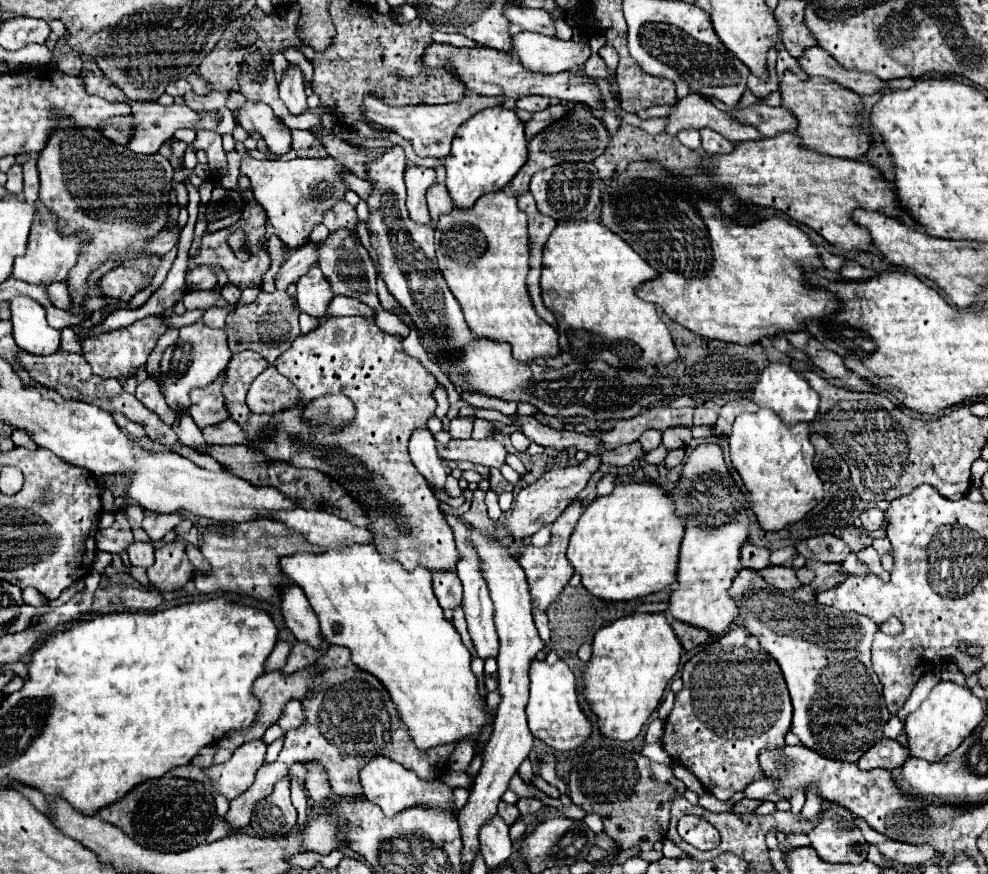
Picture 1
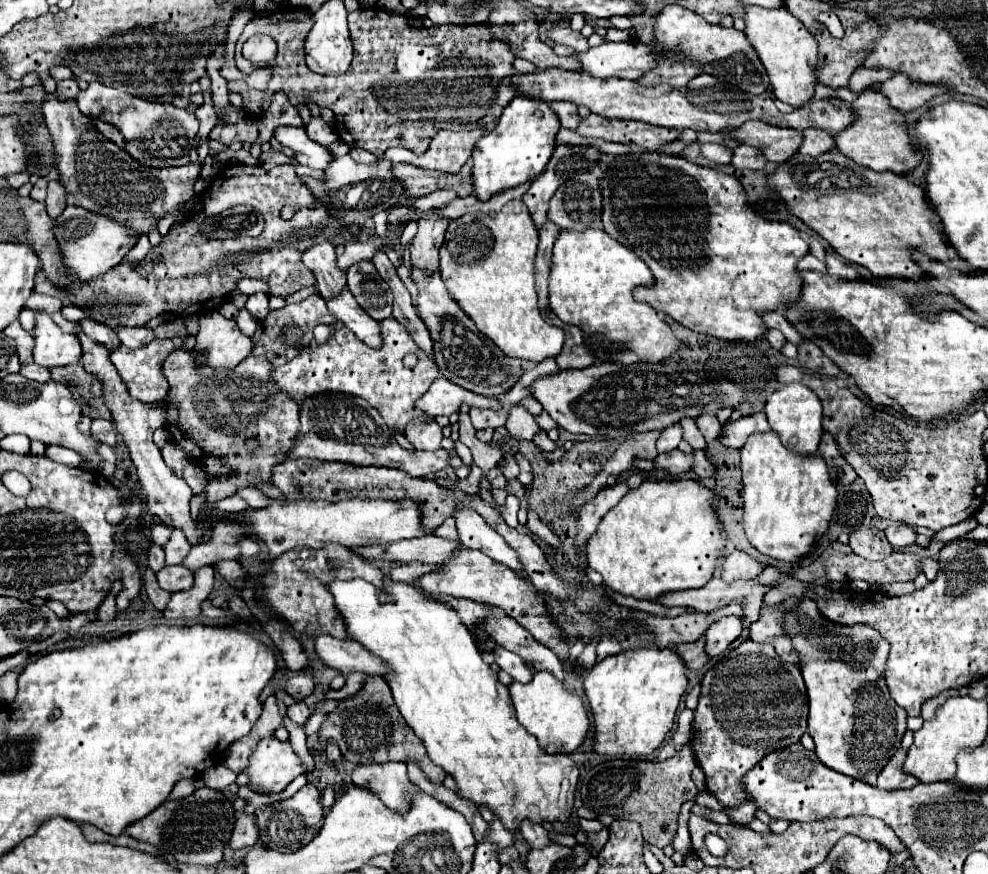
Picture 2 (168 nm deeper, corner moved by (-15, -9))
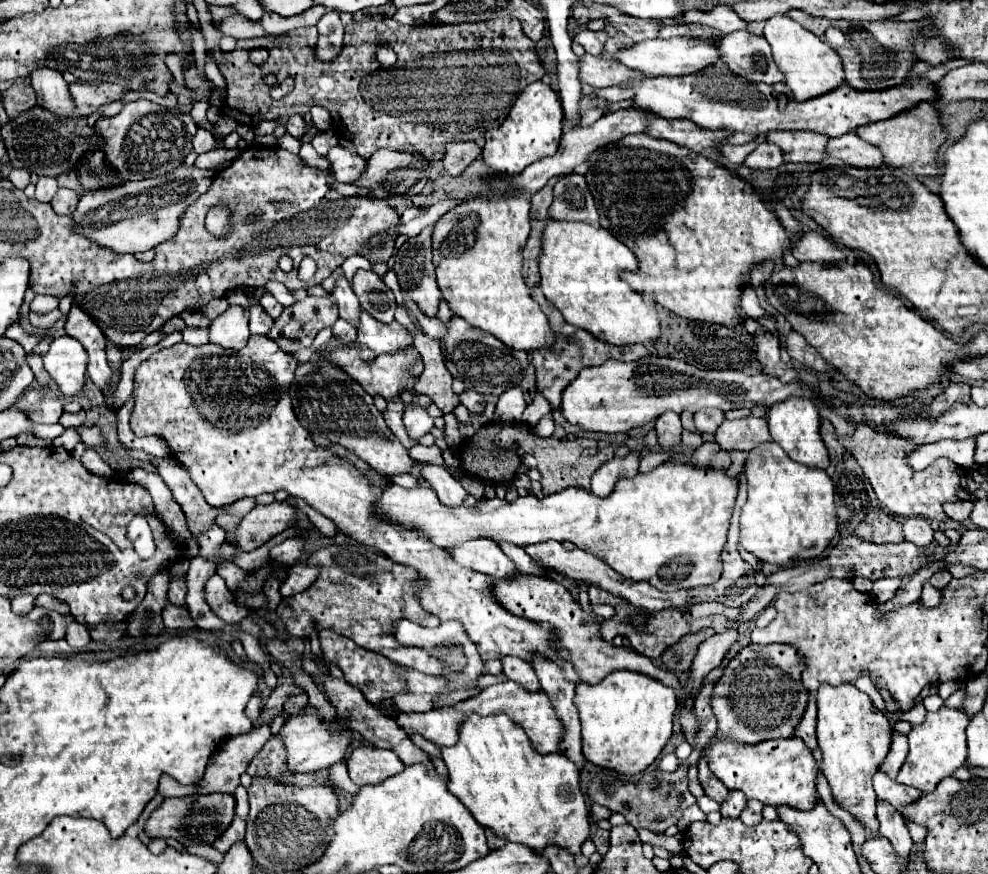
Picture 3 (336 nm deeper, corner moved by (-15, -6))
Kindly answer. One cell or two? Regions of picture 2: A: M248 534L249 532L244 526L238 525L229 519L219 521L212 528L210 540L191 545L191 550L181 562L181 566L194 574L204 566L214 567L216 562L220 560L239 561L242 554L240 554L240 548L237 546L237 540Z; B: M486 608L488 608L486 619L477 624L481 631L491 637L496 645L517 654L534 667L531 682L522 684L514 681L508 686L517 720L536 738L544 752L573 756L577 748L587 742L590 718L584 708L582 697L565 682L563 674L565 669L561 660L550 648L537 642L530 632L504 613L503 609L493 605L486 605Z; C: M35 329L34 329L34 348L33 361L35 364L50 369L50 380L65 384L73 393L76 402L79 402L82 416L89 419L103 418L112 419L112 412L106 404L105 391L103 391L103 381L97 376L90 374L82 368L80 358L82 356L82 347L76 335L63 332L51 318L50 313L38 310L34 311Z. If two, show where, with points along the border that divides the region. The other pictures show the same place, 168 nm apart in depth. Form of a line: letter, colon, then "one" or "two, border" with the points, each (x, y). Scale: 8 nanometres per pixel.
A: one
B: two, border (534, 671), (551, 671), (563, 679)
C: two, border (79, 363), (53, 366), (50, 369)

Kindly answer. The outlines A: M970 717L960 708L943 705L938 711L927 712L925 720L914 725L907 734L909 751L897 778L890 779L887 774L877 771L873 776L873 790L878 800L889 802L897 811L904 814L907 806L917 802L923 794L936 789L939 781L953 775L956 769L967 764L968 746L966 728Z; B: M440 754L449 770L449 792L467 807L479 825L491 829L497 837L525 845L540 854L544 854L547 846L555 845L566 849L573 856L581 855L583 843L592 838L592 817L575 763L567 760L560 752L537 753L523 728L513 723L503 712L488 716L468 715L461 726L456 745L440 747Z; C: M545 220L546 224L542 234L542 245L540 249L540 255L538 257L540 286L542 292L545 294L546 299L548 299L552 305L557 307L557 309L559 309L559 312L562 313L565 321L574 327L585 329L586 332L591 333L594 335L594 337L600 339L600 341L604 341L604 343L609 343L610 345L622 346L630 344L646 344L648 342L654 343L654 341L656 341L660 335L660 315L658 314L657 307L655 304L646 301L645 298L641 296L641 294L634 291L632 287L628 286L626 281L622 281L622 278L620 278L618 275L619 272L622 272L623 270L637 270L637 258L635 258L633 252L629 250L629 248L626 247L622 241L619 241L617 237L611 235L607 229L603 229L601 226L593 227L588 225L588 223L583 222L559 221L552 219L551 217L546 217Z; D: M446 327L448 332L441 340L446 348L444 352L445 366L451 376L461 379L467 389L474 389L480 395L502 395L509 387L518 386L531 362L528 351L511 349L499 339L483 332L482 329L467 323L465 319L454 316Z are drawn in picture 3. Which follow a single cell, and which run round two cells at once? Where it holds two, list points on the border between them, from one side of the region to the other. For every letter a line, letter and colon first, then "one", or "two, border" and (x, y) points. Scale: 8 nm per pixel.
A: two, border (894, 780), (913, 786), (924, 793)
B: one
C: one
D: one

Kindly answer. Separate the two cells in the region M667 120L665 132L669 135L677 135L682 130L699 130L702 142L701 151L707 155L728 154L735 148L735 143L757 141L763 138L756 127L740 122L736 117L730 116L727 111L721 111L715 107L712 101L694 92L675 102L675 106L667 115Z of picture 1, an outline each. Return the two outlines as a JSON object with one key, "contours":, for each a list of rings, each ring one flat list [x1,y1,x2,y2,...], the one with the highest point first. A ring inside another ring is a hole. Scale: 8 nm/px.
{"contours":[[[694,92,675,102,667,120,665,132,669,135,677,135,682,130,708,128,734,144,763,138,756,127,740,122,727,111,715,107,712,101]],[[708,128,699,129,701,136,701,151,707,155,728,154,733,151,735,144,722,137,716,131]]]}

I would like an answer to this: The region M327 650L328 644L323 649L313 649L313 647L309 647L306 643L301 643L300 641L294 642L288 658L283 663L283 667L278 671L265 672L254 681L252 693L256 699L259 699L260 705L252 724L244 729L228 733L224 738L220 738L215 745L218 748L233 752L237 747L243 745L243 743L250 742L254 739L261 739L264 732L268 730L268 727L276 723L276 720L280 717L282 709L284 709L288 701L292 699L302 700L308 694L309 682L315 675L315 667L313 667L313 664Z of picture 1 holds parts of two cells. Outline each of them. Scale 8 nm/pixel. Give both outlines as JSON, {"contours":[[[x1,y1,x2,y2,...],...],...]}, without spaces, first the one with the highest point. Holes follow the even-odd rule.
{"contours":[[[300,641,294,642,288,658,283,663,283,667,279,669,280,673,292,675,292,673,301,671,305,667,313,666,319,656,324,655,324,652,327,650,328,644,323,649,313,649,313,647,306,645,306,643,301,643]],[[313,666,305,667,301,671,292,673,292,675,283,675,283,673,280,673,280,670,263,673,263,675,254,681,252,687,254,697,259,699,260,702,254,721,249,727,228,733,224,738,220,738,215,745,217,745,218,748,233,752,237,747,243,745,243,743,250,742,254,739,261,739,264,732,268,730,268,727,276,723,276,720,280,717,282,709,284,709,288,701,292,699,304,699,304,696,308,694,309,691,309,682,314,675,315,667]]]}

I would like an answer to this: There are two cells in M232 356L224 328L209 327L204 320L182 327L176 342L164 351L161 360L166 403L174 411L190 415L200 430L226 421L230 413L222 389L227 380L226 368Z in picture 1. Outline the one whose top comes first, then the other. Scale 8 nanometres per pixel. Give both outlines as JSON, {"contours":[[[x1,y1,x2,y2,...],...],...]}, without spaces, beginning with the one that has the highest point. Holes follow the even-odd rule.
{"contours":[[[198,320,182,327,176,342,164,351,161,360,162,388,165,390,163,395,166,403,174,411,185,411,190,403,190,391,207,387,222,372,226,372,232,356,224,328,209,327,204,320]],[[222,372,207,387,195,388,190,391,190,403,183,412,192,417,200,430,215,426,230,418,226,399,222,392,226,380,225,372]]]}

